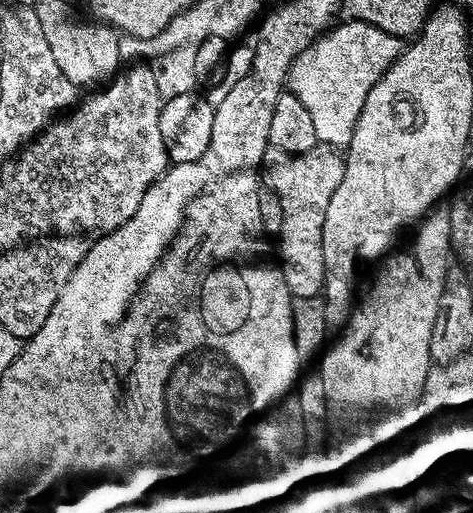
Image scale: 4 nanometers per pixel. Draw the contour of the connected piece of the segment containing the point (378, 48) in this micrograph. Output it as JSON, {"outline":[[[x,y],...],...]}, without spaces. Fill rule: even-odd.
{"outline":[[[346,21],[333,25],[327,33],[317,37],[288,72],[287,88],[302,103],[314,119],[318,142],[333,147],[347,147],[352,138],[362,103],[370,95],[370,87],[400,57],[406,47],[401,38],[390,35],[365,21]]]}

